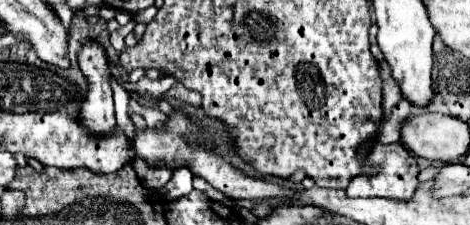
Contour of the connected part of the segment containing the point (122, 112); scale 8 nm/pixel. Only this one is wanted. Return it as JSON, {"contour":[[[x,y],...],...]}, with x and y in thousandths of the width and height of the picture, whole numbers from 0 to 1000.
{"contour":[[[236,351],[236,396],[240,396],[240,440],[245,440],[245,502],[249,502],[249,547],[262,573],[262,591],[283,591],[283,556],[274,520],[274,413],[249,369],[249,351]]]}

